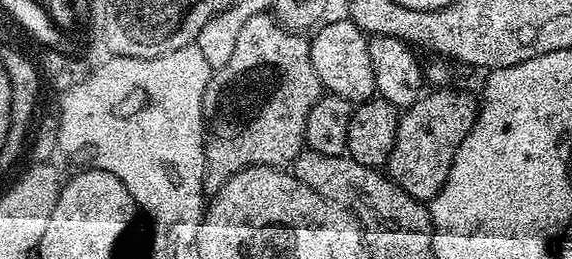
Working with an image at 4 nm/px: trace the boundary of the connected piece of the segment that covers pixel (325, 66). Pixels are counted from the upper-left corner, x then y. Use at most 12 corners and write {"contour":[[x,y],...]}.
{"contour":[[348,17],[309,45],[322,87],[354,104],[377,94],[369,38]]}

